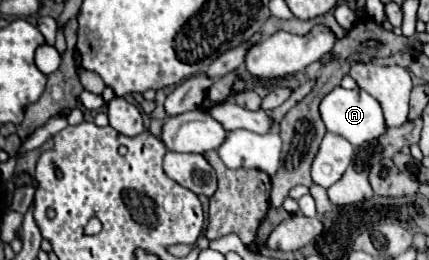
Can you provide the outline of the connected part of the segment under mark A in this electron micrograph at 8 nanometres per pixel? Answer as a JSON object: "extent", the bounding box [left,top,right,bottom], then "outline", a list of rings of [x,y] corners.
{"extent":[320,87,386,147],"outline":[[[336,87],[332,89],[320,103],[320,113],[324,119],[324,125],[330,133],[340,135],[344,139],[348,139],[354,147],[360,147],[368,141],[378,139],[384,131],[386,131],[386,121],[384,121],[384,111],[380,107],[380,103],[368,95],[364,89],[344,89],[344,87]]]}

